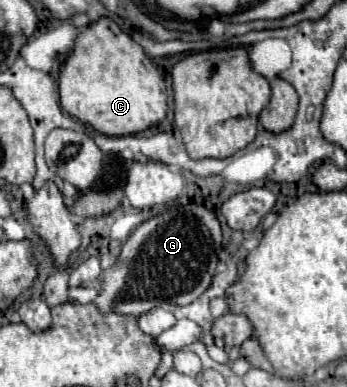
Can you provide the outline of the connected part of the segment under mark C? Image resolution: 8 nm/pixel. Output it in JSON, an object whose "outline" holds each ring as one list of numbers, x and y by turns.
{"outline":[[101,17,77,33,75,45,67,55,67,63,63,65,59,75,59,95,61,107,69,115,77,117,83,123,89,123,95,131,103,131,103,135,131,135,145,131,147,127,159,123,167,113,163,75,145,55,143,47,125,31,121,31,119,25,109,17]]}

